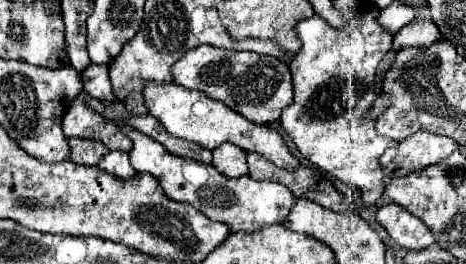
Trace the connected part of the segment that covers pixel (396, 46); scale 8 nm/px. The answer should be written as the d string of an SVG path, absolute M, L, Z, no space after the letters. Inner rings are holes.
M414 19L404 29L400 29L400 33L394 35L392 51L396 53L396 51L400 51L404 47L426 49L426 47L434 45L440 39L442 39L442 35L440 35L438 27L430 19Z

